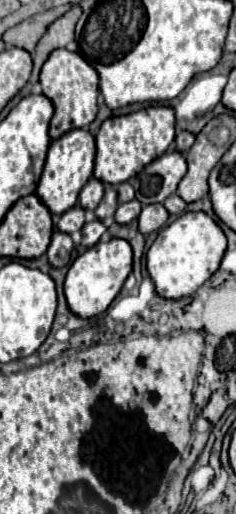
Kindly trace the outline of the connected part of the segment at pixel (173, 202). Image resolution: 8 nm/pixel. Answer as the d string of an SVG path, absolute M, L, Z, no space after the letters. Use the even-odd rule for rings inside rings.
M170 195L162 205L166 207L166 211L168 211L170 215L182 215L182 213L186 211L186 203L184 203L178 195Z

